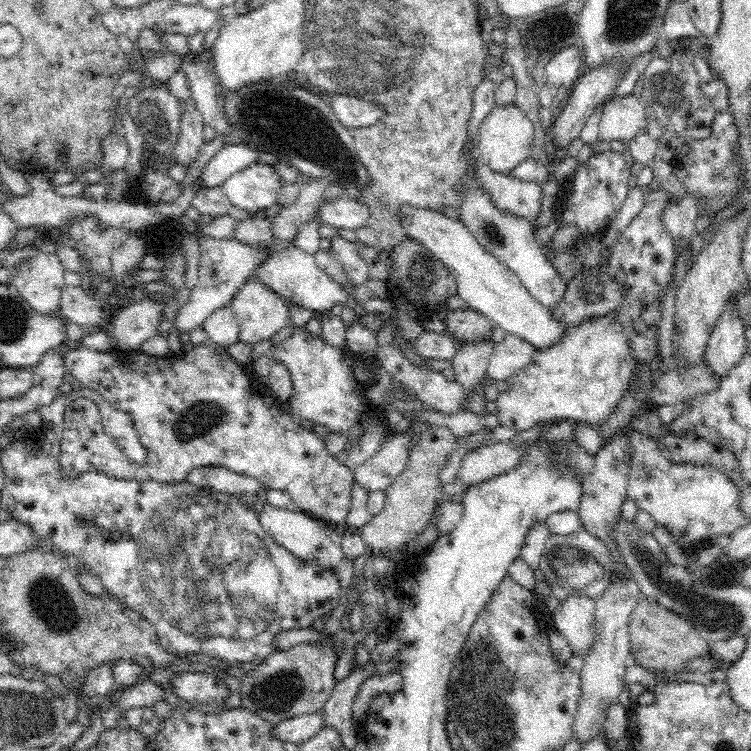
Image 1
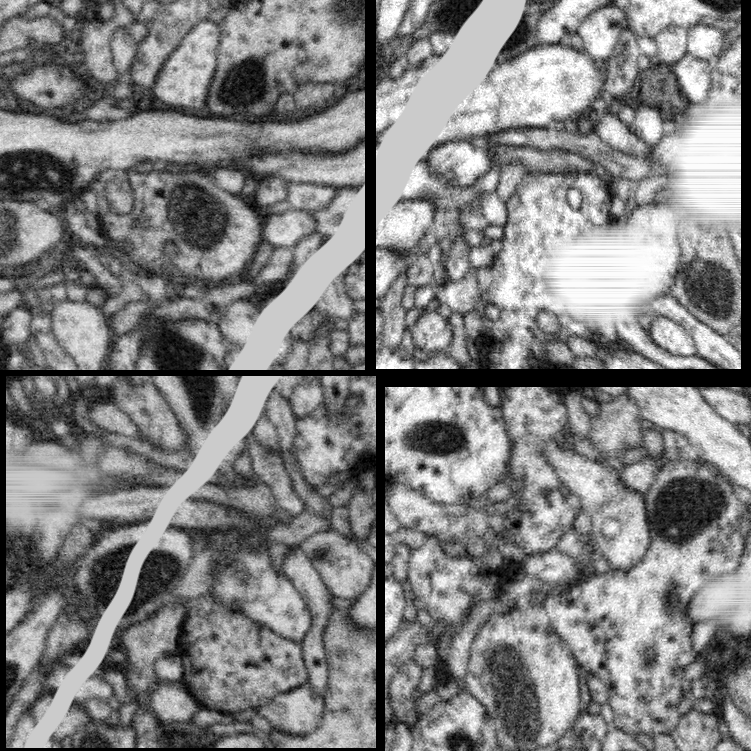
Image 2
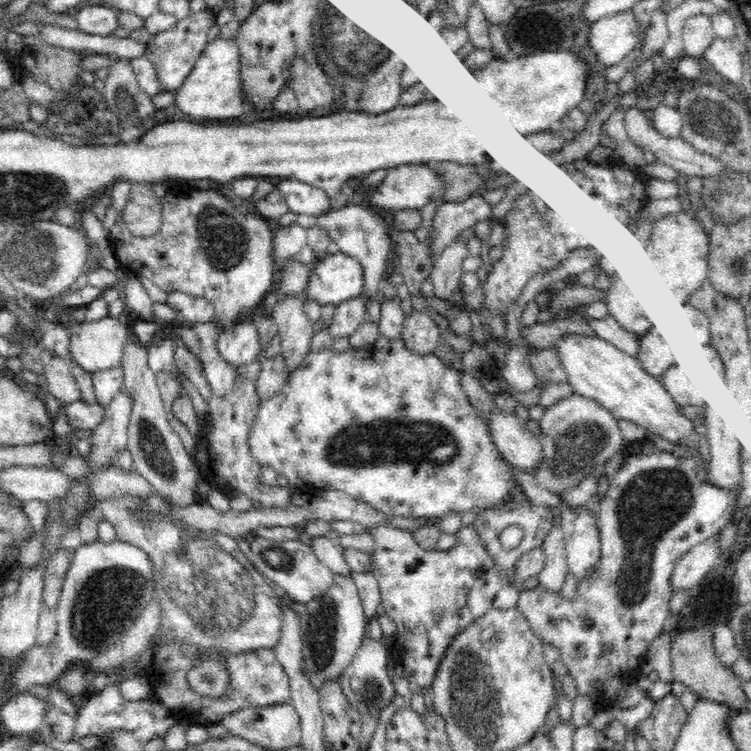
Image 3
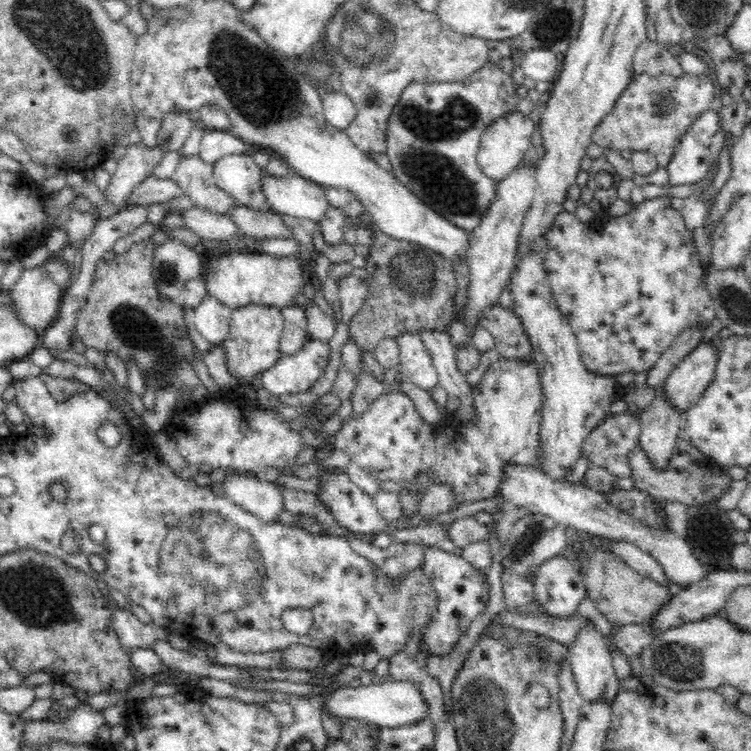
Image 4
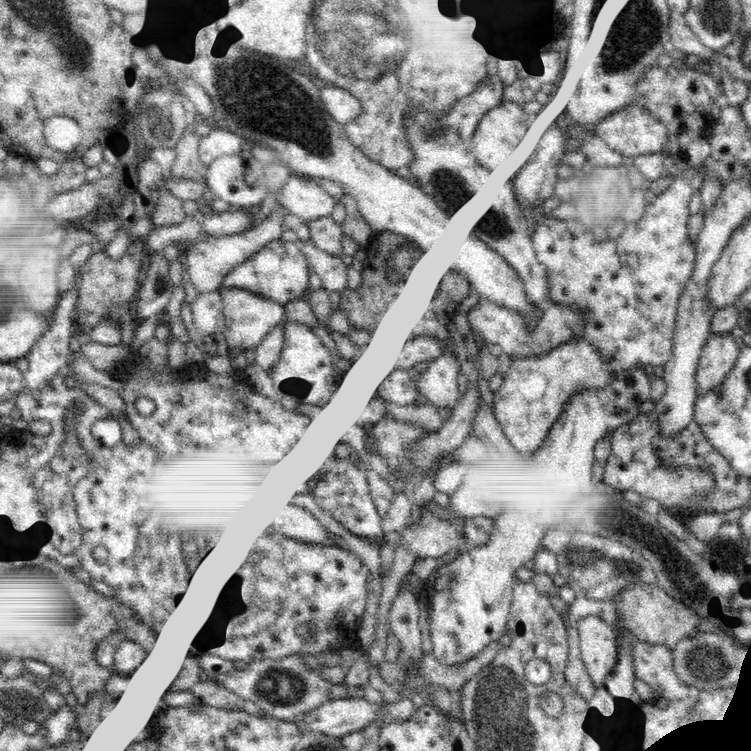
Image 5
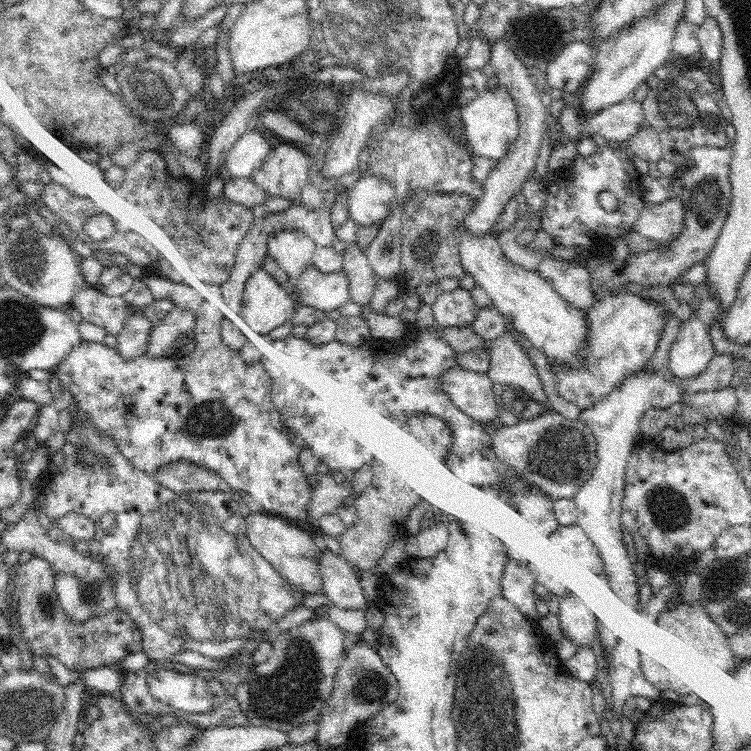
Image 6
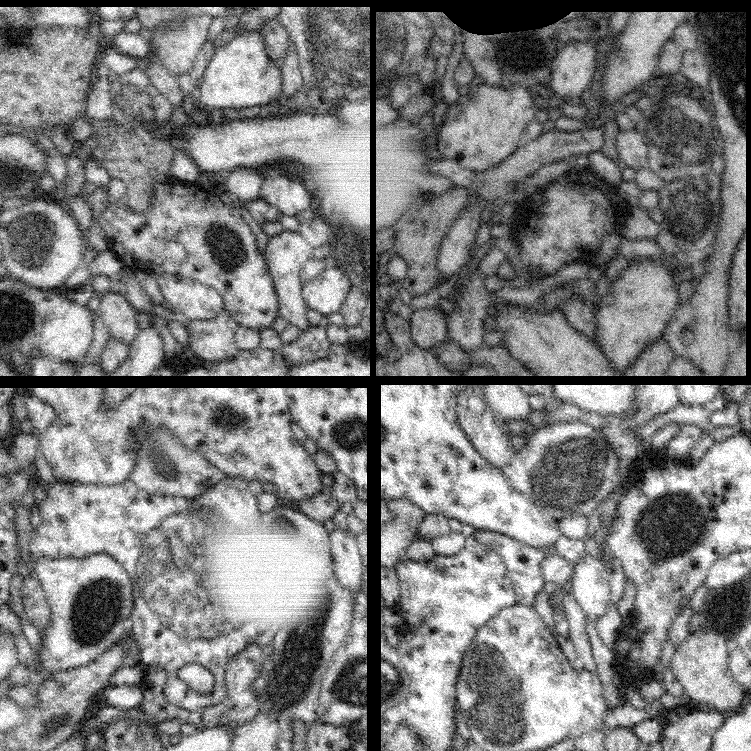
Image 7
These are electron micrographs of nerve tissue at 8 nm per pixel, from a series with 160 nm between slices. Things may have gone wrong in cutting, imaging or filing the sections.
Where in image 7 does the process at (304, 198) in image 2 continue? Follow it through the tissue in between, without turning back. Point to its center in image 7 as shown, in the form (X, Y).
(288, 197)

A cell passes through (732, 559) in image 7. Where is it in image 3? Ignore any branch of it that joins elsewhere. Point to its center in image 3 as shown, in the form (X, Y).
(695, 566)

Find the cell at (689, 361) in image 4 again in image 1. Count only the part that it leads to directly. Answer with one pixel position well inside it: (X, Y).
(729, 344)

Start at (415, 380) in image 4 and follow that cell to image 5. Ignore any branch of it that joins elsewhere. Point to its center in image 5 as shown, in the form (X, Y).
(441, 384)

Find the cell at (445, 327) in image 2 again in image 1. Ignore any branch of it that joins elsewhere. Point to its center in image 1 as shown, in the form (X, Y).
(468, 326)

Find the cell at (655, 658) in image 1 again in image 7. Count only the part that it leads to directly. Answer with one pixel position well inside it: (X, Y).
(700, 663)

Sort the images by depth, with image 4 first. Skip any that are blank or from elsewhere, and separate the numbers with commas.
4, 5, 1, 6, 7, 3, 2

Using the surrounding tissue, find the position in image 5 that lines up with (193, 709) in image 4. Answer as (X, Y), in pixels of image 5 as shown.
(206, 718)

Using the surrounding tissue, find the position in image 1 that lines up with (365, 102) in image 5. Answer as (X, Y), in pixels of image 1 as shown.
(370, 110)

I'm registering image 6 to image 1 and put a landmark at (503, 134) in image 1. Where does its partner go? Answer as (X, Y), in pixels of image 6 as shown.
(494, 125)

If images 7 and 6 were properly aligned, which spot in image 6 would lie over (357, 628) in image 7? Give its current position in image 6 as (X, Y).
(359, 634)

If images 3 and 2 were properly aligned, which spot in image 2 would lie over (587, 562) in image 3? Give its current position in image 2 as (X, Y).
(624, 568)

